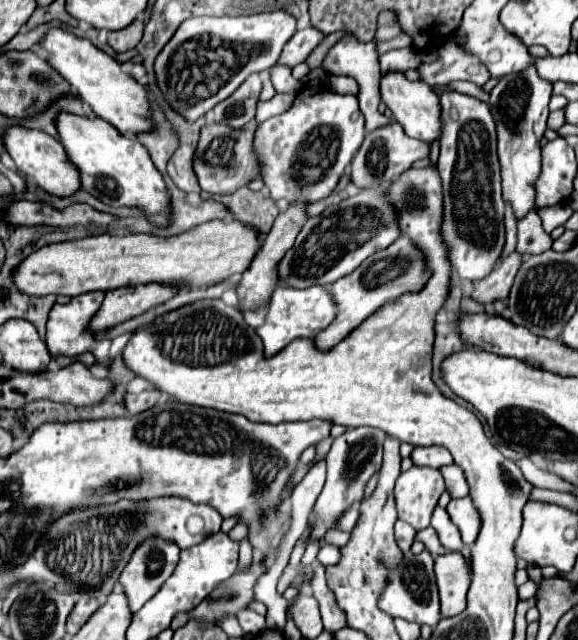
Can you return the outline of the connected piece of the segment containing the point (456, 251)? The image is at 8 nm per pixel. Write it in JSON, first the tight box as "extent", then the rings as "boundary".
{"extent":[440,92,504,280],"boundary":[[[458,92],[440,96],[440,158],[444,216],[440,224],[442,240],[452,268],[462,280],[486,278],[502,256],[504,248],[504,200],[500,186],[500,162],[496,154],[496,124],[486,102]]]}

